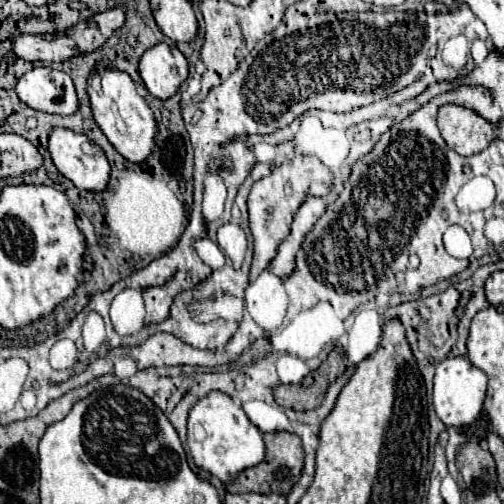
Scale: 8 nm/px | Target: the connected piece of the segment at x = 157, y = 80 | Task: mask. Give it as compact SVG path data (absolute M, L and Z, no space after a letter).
M157 43L149 47L141 61L139 73L147 91L157 99L169 99L179 85L187 79L187 59L177 47L167 43Z

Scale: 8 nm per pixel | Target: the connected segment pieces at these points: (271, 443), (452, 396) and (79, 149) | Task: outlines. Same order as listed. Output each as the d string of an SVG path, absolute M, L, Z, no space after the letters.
M279 431L279 433L263 433L263 441L265 441L265 447L267 447L265 459L259 465L253 465L253 467L241 471L229 483L229 493L247 493L247 491L267 493L267 491L279 491L279 493L287 495L289 489L295 485L295 479L299 479L299 473L303 471L301 439L297 435L293 435L293 433Z
M449 357L441 361L435 369L435 381L433 381L433 405L437 417L447 427L463 427L475 423L483 409L485 389L487 389L487 375L481 369L477 369L467 357Z
M55 127L49 133L49 141L47 141L47 149L51 153L51 159L55 163L55 167L59 169L61 175L65 175L69 181L75 183L75 187L79 189L87 189L87 191L103 191L107 187L109 181L109 161L103 153L103 149L95 143L91 143L87 139L87 135L83 133L75 133L71 129L65 127Z

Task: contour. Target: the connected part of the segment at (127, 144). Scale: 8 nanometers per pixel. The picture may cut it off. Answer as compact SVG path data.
M95 67L87 81L87 95L91 101L91 111L95 123L105 133L109 143L129 161L141 163L147 159L153 147L153 137L157 131L153 111L147 101L137 93L133 79L125 71L113 67Z

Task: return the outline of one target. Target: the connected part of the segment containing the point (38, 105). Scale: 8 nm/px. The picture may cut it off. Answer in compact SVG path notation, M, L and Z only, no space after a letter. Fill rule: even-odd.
M37 65L19 77L15 91L31 109L71 115L77 111L77 93L67 73Z

